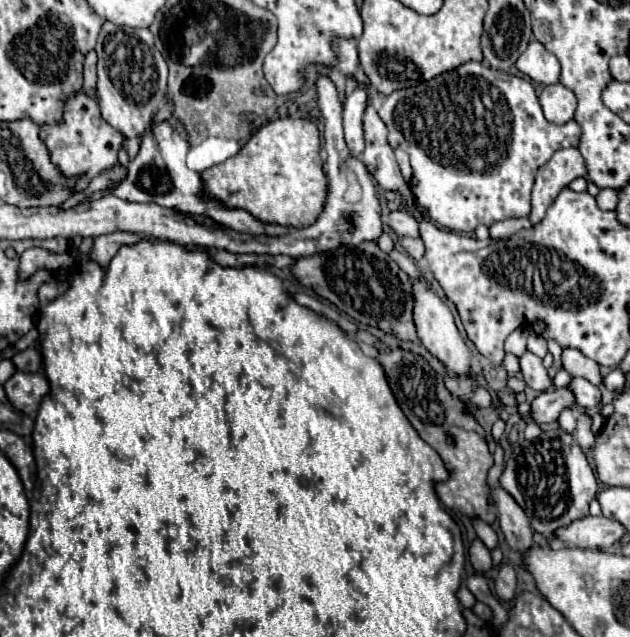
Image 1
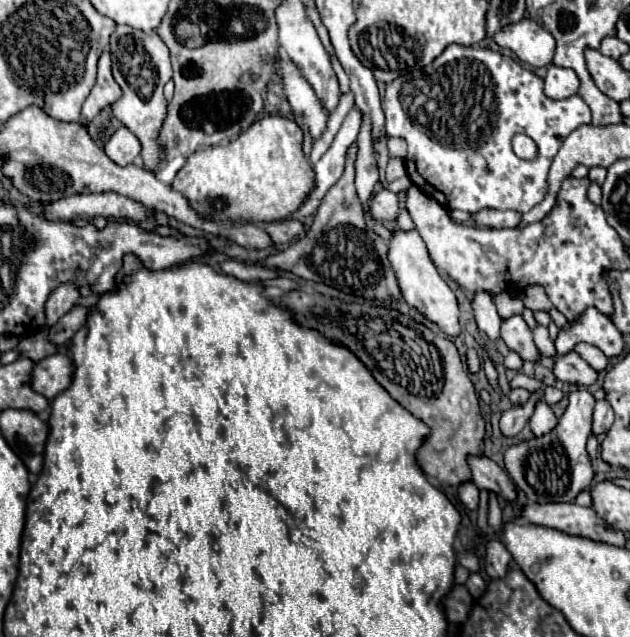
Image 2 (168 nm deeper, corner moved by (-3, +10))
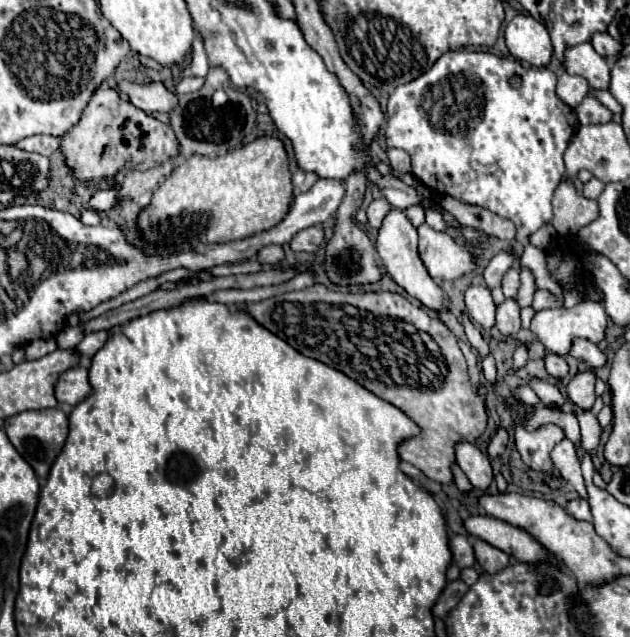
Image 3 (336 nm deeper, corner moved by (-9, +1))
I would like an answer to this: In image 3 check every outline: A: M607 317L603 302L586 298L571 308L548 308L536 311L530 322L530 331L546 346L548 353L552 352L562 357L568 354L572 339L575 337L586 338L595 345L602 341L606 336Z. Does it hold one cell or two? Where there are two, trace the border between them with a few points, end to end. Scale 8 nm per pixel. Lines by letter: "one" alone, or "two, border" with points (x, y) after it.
A: one

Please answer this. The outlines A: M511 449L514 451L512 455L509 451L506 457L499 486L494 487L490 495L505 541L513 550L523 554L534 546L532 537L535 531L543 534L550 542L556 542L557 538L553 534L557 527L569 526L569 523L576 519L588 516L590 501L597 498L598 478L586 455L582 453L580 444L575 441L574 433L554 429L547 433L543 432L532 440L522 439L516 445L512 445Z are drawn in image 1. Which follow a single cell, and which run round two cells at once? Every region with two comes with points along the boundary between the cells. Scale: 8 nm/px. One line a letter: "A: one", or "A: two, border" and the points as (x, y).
A: two, border (499, 486), (524, 511), (534, 531)

